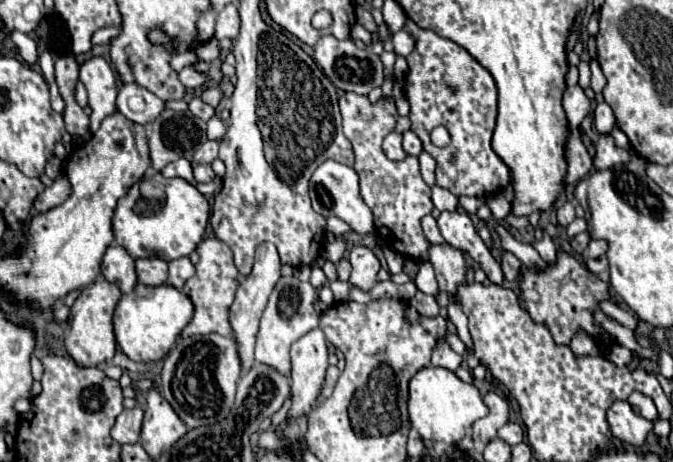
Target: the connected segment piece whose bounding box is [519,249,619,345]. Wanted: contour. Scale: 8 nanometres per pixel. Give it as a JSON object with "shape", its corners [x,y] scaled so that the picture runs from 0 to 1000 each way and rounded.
{"shape":[[[828,539],[828,565],[813,569],[810,582],[777,574],[771,630],[771,647],[777,652],[777,665],[783,669],[789,690],[816,712],[825,747],[845,747],[860,716],[869,716],[881,734],[893,734],[893,742],[920,747],[920,738],[893,703],[887,703],[881,686],[881,673],[890,665],[890,656],[908,647],[905,613],[896,608],[890,595],[875,591],[854,552]]]}

